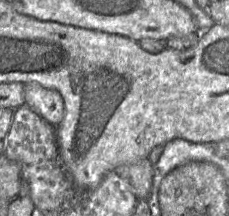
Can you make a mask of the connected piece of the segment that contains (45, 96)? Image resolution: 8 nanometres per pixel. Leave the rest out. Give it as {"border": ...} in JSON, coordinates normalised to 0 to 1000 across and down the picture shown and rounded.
{"border":[[[162,384],[109,389],[109,481],[210,569],[253,583],[279,546],[284,481],[266,435]]]}

